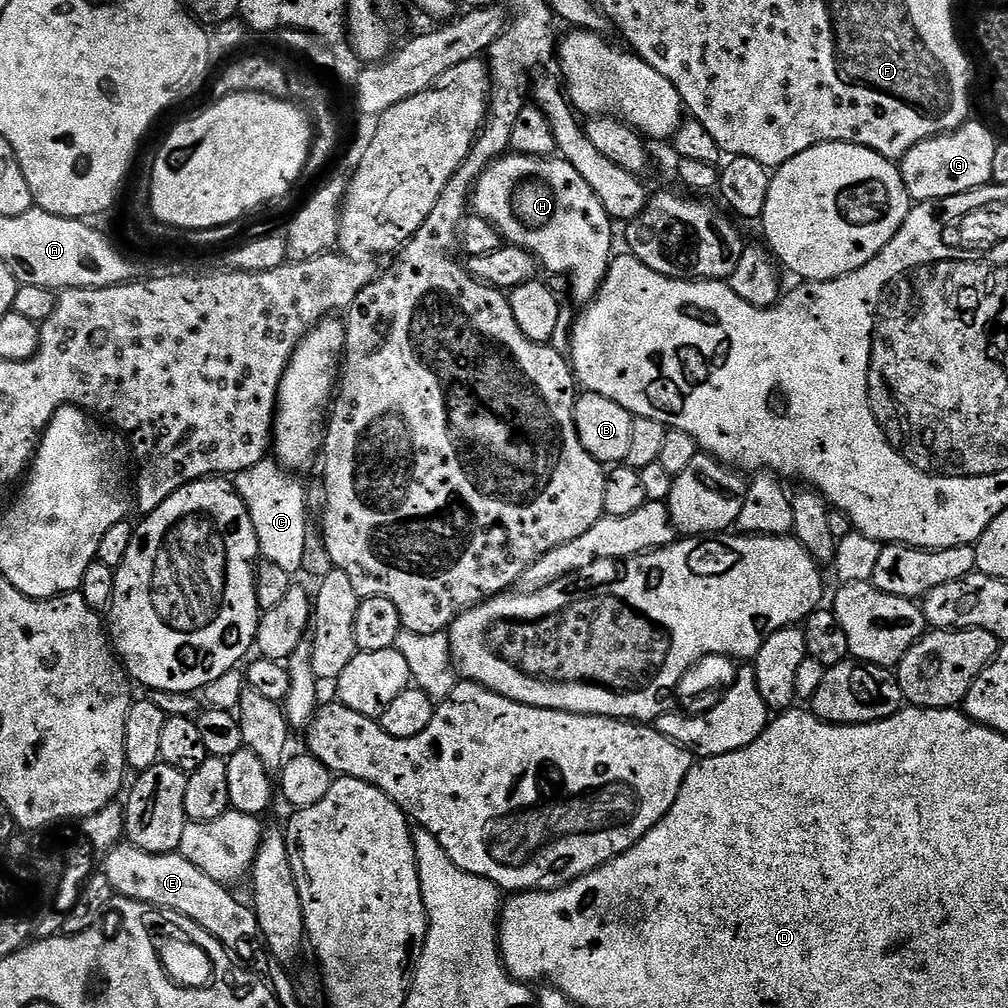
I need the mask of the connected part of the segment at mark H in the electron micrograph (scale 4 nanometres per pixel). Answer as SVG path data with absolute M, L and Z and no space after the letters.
M505 154L499 160L495 160L478 178L476 189L472 192L470 208L475 215L486 218L486 222L493 224L507 243L517 244L519 248L526 250L530 255L536 257L537 261L542 265L543 271L545 268L548 272L568 272L569 278L572 279L572 292L581 300L581 305L587 306L596 297L596 292L606 278L608 266L612 263L614 255L614 249L612 249L612 227L614 227L614 221L611 216L606 214L602 202L598 202L598 194L594 194L594 190L590 190L590 186L586 186L586 182L578 174L578 170L574 170L574 166L570 166L565 160L559 158Z

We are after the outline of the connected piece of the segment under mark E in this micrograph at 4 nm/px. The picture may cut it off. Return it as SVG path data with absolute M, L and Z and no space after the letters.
M121 842L103 860L102 870L117 897L153 908L169 908L171 912L190 918L190 922L202 926L206 934L221 942L261 939L255 911L245 901L244 905L242 901L235 900L225 885L202 874L202 870L184 856L175 852L150 854L138 850L133 844Z

